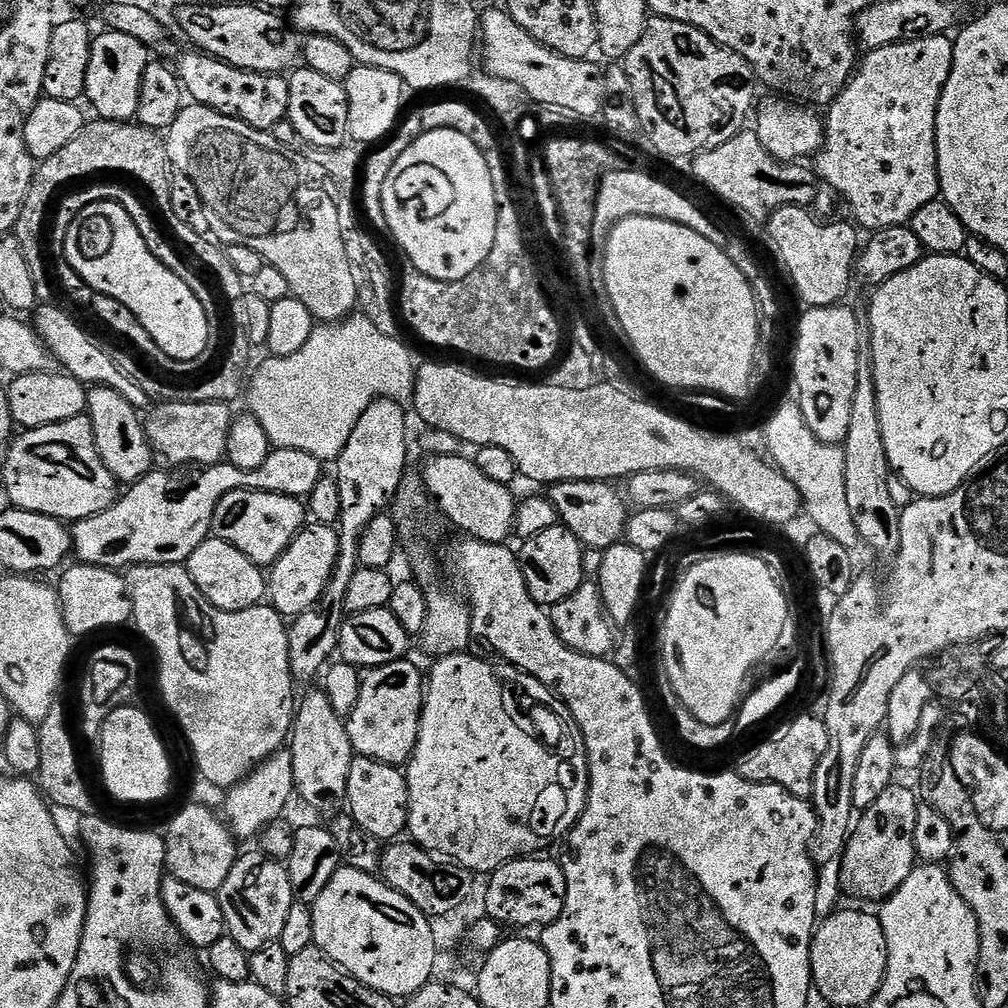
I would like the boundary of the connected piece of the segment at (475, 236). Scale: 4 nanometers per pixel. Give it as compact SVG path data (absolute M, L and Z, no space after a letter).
M430 130L423 132L394 162L394 170L390 170L390 178L386 178L386 186L382 190L384 203L383 223L388 224L394 239L400 243L402 251L415 271L442 282L454 282L466 278L466 274L474 274L482 262L490 254L494 246L496 233L496 199L494 198L494 182L490 178L490 166L486 166L486 158L466 134L458 134L458 130Z

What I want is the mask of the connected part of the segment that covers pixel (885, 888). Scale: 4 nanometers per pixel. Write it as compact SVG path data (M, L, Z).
M900 782L874 802L865 812L859 813L844 855L839 861L840 880L852 896L860 900L877 900L883 902L894 895L898 886L910 878L912 869L918 863L915 848L915 820L918 796L915 791L903 788Z

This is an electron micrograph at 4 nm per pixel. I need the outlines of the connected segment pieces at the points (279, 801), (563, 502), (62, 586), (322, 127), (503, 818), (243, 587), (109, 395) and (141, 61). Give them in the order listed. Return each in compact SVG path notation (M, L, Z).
M281 750L276 752L268 760L256 768L247 779L239 782L226 793L224 804L225 819L237 839L255 839L261 829L279 819L291 798L295 795L295 784L293 782L293 758L291 751Z
M567 480L547 489L549 502L558 510L560 524L569 528L585 548L613 548L624 540L624 527L628 525L629 505L625 497L615 492L611 483L602 480Z
M79 562L73 565L73 568L65 567L59 573L61 576L60 584L58 583L60 609L73 637L88 636L99 628L116 628L119 624L132 620L132 598L128 595L128 581L119 571Z
M303 66L297 67L291 75L287 77L290 102L286 118L294 126L297 137L301 141L305 140L313 149L345 147L350 140L348 134L350 110L343 83L326 78L323 74L317 74L316 71Z
M467 651L456 652L453 656L441 656L426 676L424 709L420 715L418 742L412 751L412 758L406 765L408 777L408 826L407 835L427 852L440 858L447 858L468 868L474 874L491 874L497 868L512 860L532 858L543 848L548 848L552 840L567 837L588 801L588 755L580 728L574 722L570 710L538 678L526 674L513 664L495 662L491 664L480 656L468 656Z
M209 538L204 540L190 554L186 561L190 578L194 578L194 586L202 590L202 594L211 604L218 606L218 610L237 612L247 608L257 607L260 599L266 596L266 572L261 565L255 564L238 546L230 546L230 542Z
M99 386L88 388L88 421L94 430L94 442L102 462L106 462L106 470L121 485L137 484L143 476L153 471L154 453L144 433L144 421L141 413L133 404L126 402L118 390L110 390Z
M105 30L90 46L90 66L86 66L84 96L92 103L101 120L132 122L138 114L138 98L142 94L142 74L150 63L150 49L128 34Z

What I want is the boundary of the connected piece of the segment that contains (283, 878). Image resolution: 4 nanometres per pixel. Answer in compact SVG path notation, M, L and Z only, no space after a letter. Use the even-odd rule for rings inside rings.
M259 850L248 852L245 856L243 853L237 859L226 878L226 882L222 882L218 895L222 906L222 914L226 918L227 935L232 936L234 942L238 942L238 946L242 946L242 950L246 950L249 954L257 952L262 946L279 941L282 926L286 922L286 917L290 914L290 906L294 903L287 867L281 861L272 860Z

